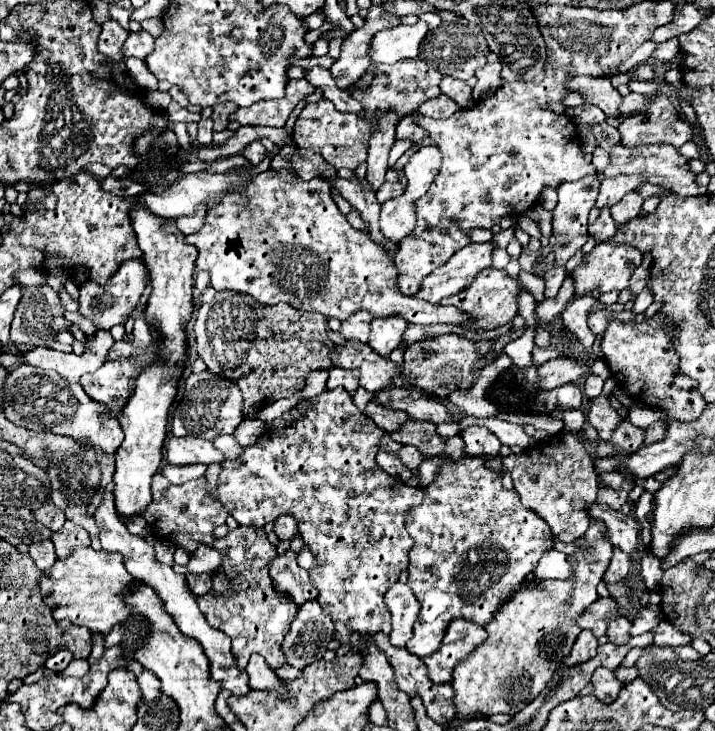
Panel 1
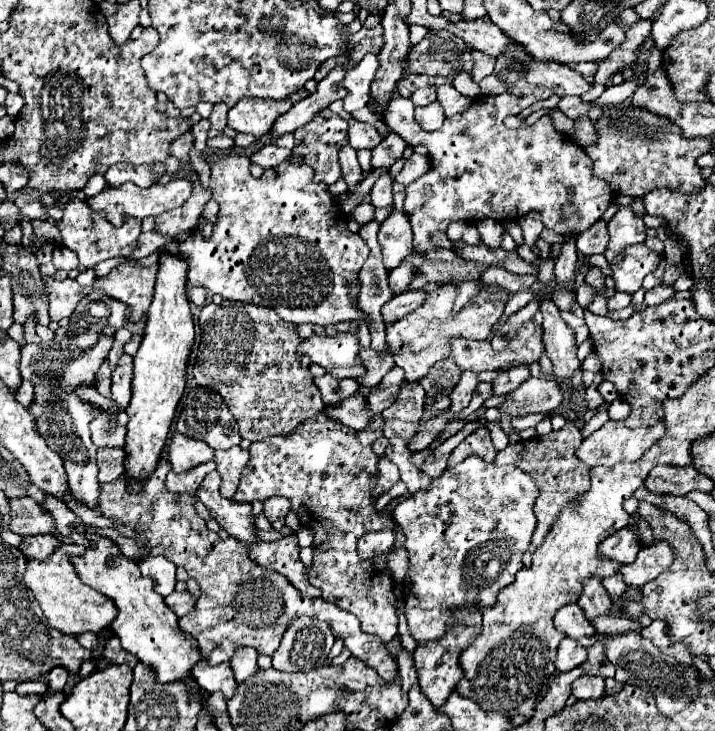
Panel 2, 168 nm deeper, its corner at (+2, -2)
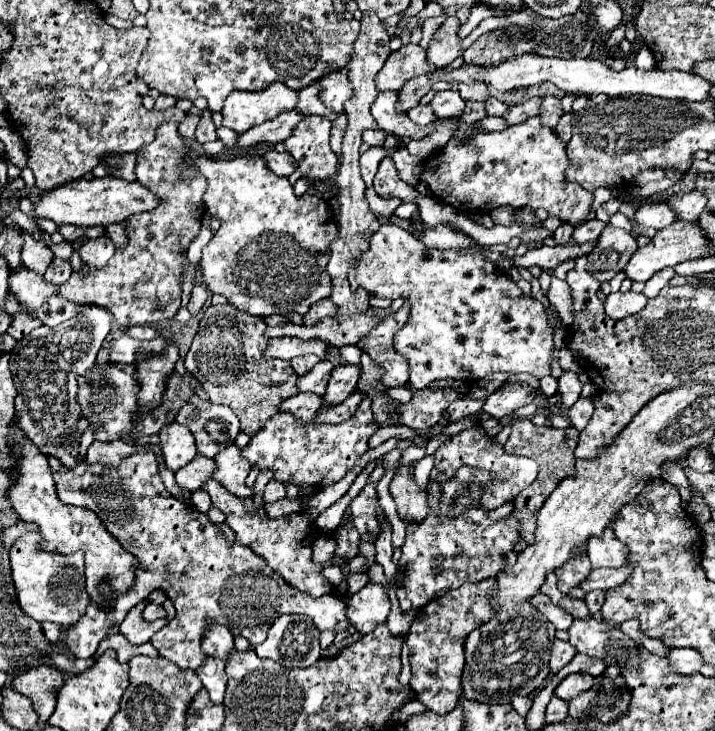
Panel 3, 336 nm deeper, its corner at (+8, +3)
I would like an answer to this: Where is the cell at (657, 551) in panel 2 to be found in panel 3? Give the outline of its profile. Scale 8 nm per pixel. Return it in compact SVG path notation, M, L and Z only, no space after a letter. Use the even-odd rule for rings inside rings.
M626 564L626 566L620 566L620 568L596 568L586 578L586 584L582 584L582 590L590 592L590 590L596 590L596 588L600 588L600 590L616 588L616 586L626 582L626 578L632 574L630 570L632 570L632 564Z

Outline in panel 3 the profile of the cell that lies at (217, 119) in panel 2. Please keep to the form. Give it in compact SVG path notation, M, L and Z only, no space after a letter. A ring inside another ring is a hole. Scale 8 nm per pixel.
M206 108L202 112L202 120L200 120L198 128L196 128L196 140L200 144L204 144L204 142L212 142L216 138L218 136L216 136L216 126L214 126L214 120L212 120L212 112Z

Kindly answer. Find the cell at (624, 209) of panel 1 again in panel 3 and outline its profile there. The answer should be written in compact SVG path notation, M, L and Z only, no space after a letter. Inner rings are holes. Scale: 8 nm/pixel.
M608 224L602 230L594 250L588 254L588 268L600 282L610 280L626 266L634 250L638 250L636 238L630 232Z

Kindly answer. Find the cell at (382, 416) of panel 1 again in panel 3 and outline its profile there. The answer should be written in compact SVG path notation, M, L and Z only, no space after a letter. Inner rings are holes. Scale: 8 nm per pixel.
M306 392L306 394L296 394L290 400L284 400L282 404L282 412L292 412L294 416L298 416L304 422L312 422L318 416L318 410L322 408L322 396L314 394L314 392Z

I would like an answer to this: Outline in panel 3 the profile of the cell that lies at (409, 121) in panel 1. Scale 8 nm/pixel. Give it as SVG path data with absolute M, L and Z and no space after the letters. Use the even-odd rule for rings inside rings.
M376 146L376 148L370 148L368 152L364 152L360 156L360 170L362 170L362 180L366 182L366 186L370 188L372 186L372 178L378 170L378 164L380 160L386 156L386 148L384 146Z

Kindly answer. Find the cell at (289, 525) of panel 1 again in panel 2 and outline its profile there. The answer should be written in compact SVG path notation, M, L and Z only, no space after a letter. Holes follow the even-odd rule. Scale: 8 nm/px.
M270 497L264 501L264 515L268 517L268 521L276 521L278 517L286 517L286 513L290 511L290 501L286 497Z

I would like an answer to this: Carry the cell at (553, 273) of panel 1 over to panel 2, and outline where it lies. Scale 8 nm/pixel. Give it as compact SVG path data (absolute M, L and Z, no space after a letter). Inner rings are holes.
M550 297L542 301L540 311L544 315L544 345L554 365L554 375L560 379L572 379L572 375L580 369L580 361L576 359L578 347L574 343L574 331L564 323Z

